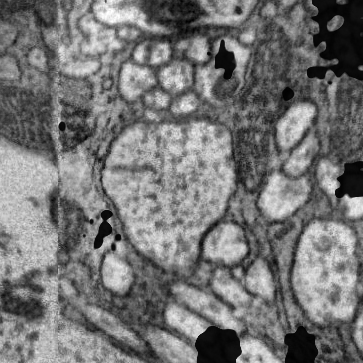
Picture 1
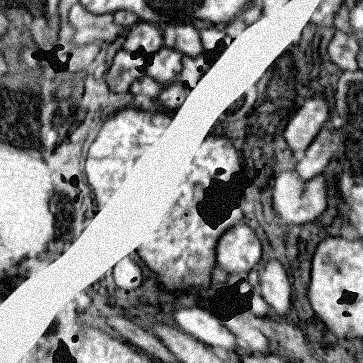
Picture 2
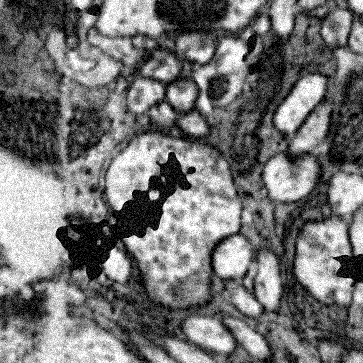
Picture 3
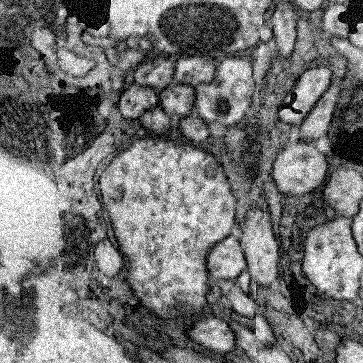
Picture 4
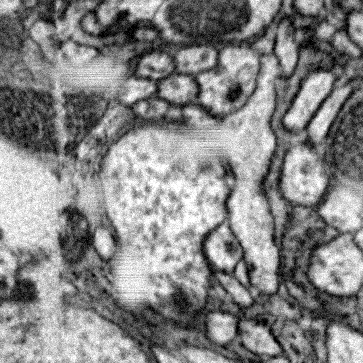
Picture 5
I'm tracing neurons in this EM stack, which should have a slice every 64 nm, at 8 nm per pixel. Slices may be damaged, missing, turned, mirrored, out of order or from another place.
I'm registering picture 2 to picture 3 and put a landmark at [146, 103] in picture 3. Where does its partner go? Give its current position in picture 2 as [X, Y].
[127, 82]

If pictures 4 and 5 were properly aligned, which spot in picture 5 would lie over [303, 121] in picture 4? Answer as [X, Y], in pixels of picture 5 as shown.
[300, 132]

